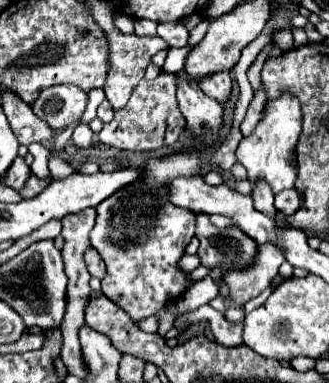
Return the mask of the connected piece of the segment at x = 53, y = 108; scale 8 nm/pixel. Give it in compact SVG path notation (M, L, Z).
M53 85L43 93L39 93L31 109L53 131L61 131L69 123L81 119L85 105L87 105L87 93L83 89L75 85Z

